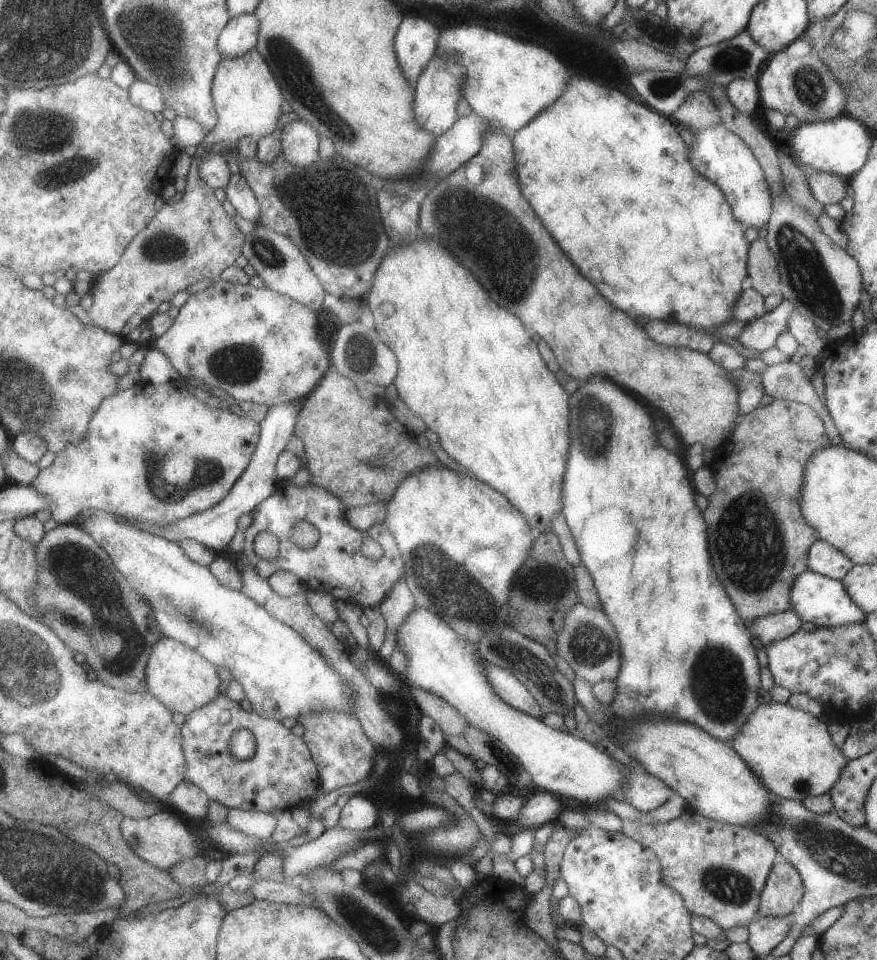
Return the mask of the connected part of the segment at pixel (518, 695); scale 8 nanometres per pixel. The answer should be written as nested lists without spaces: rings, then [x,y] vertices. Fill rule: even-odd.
[[[486,660],[485,663],[487,664],[487,671],[489,672],[490,680],[497,688],[498,694],[502,695],[502,698],[505,698],[506,702],[509,702],[512,706],[515,706],[520,710],[526,711],[528,714],[534,715],[535,717],[541,719],[545,718],[545,708],[541,705],[541,702],[536,698],[536,696],[534,696],[534,693],[530,690],[530,687],[521,678],[518,678],[517,675],[514,674],[514,671],[502,668],[501,666],[495,665],[494,663],[488,663]]]

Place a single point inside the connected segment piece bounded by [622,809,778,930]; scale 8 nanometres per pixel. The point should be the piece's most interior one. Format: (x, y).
(720, 870)

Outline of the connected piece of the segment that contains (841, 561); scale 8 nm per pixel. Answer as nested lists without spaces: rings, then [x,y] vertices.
[[[816,539],[807,552],[808,569],[839,581],[854,565],[849,557],[826,541]]]

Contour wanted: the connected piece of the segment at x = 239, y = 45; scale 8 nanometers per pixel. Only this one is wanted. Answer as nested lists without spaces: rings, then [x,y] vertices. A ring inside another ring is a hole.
[[[256,13],[243,14],[233,19],[221,34],[220,48],[225,58],[243,57],[258,48],[260,37],[261,19]]]

